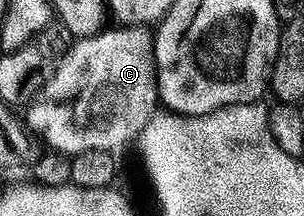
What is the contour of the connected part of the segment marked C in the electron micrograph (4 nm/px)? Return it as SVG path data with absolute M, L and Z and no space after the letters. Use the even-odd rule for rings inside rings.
M147 26L104 27L96 36L76 39L60 55L50 76L44 79L41 90L36 92L27 108L26 127L32 133L43 136L50 151L55 154L75 156L85 150L111 152L122 144L136 139L159 104L159 87L155 85L155 41Z

